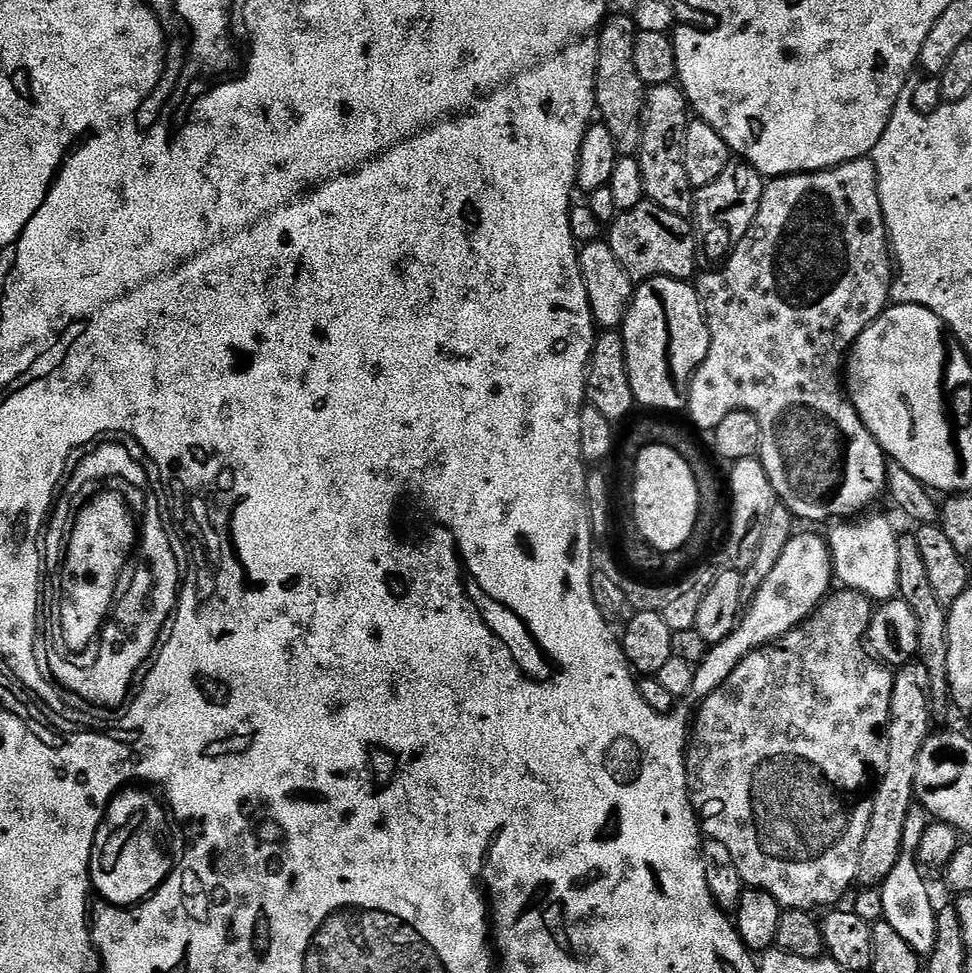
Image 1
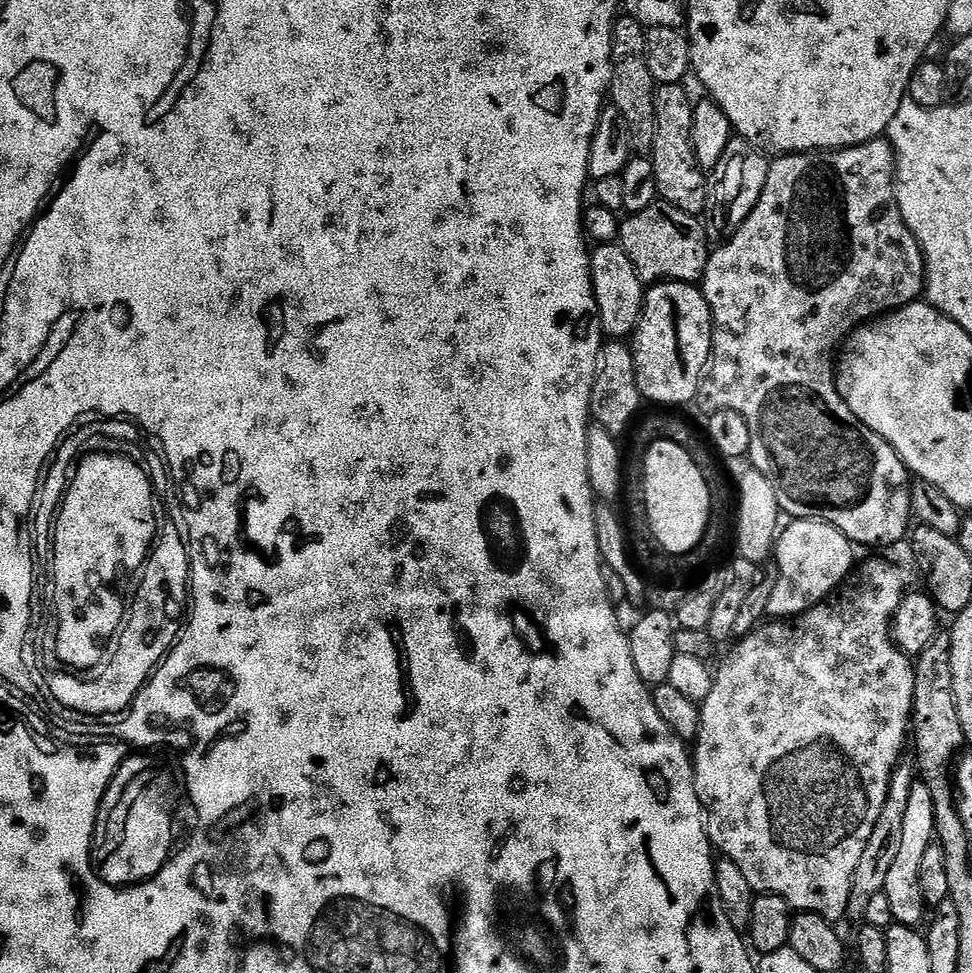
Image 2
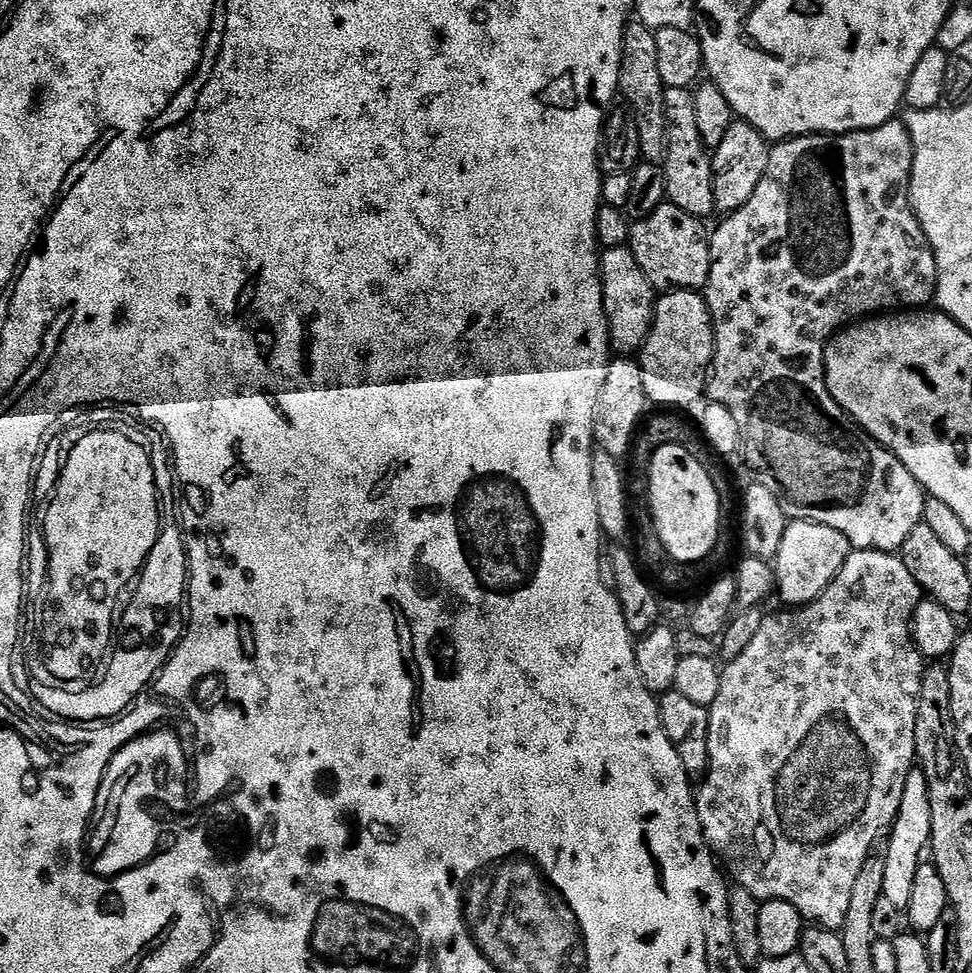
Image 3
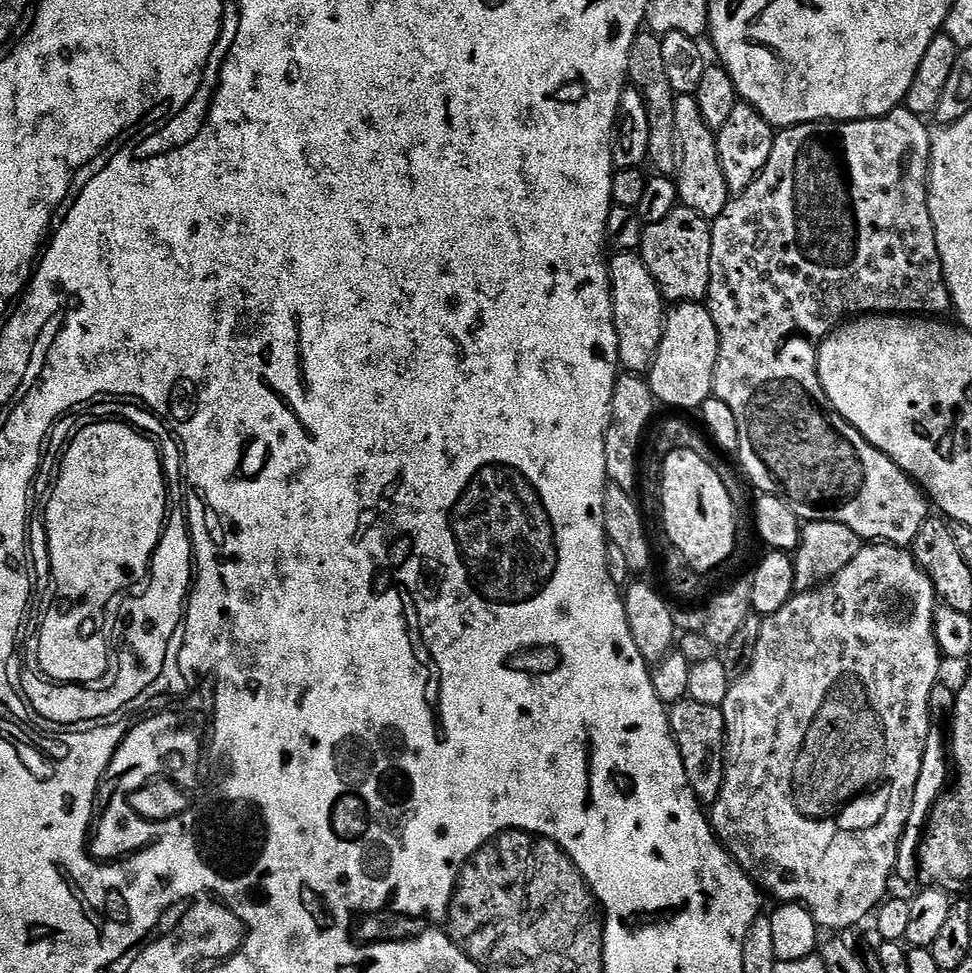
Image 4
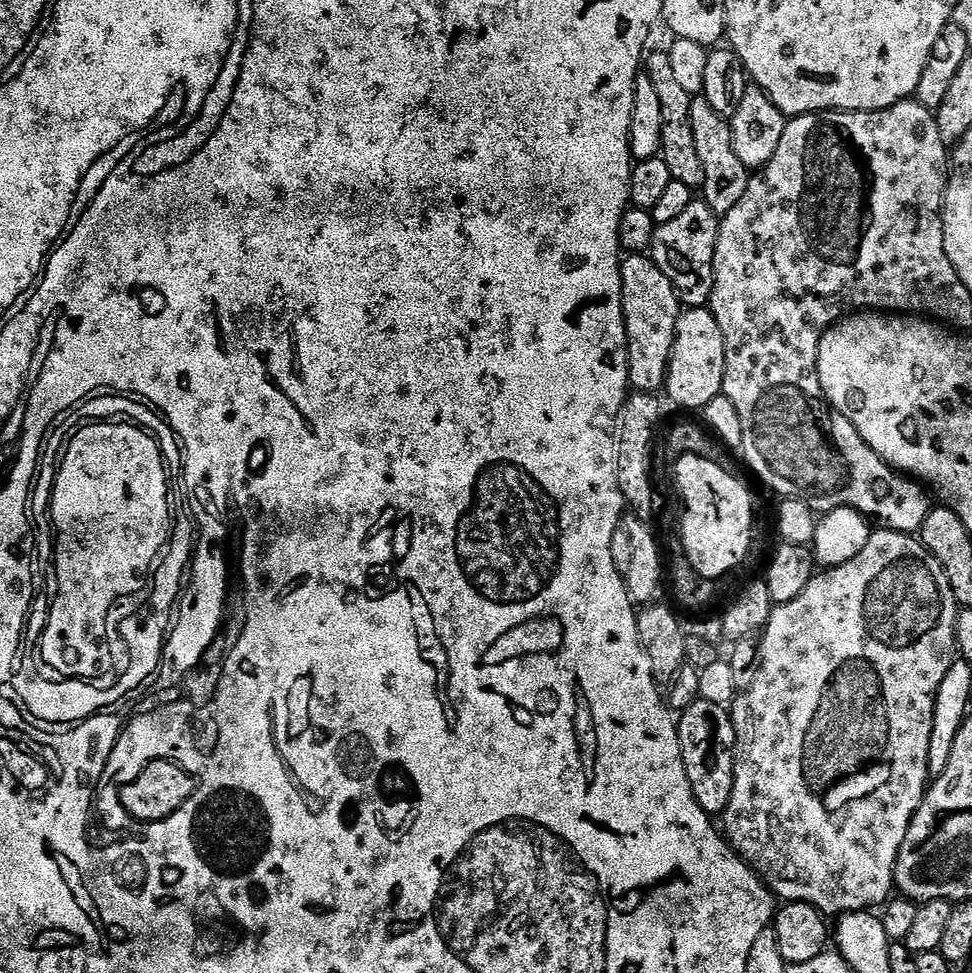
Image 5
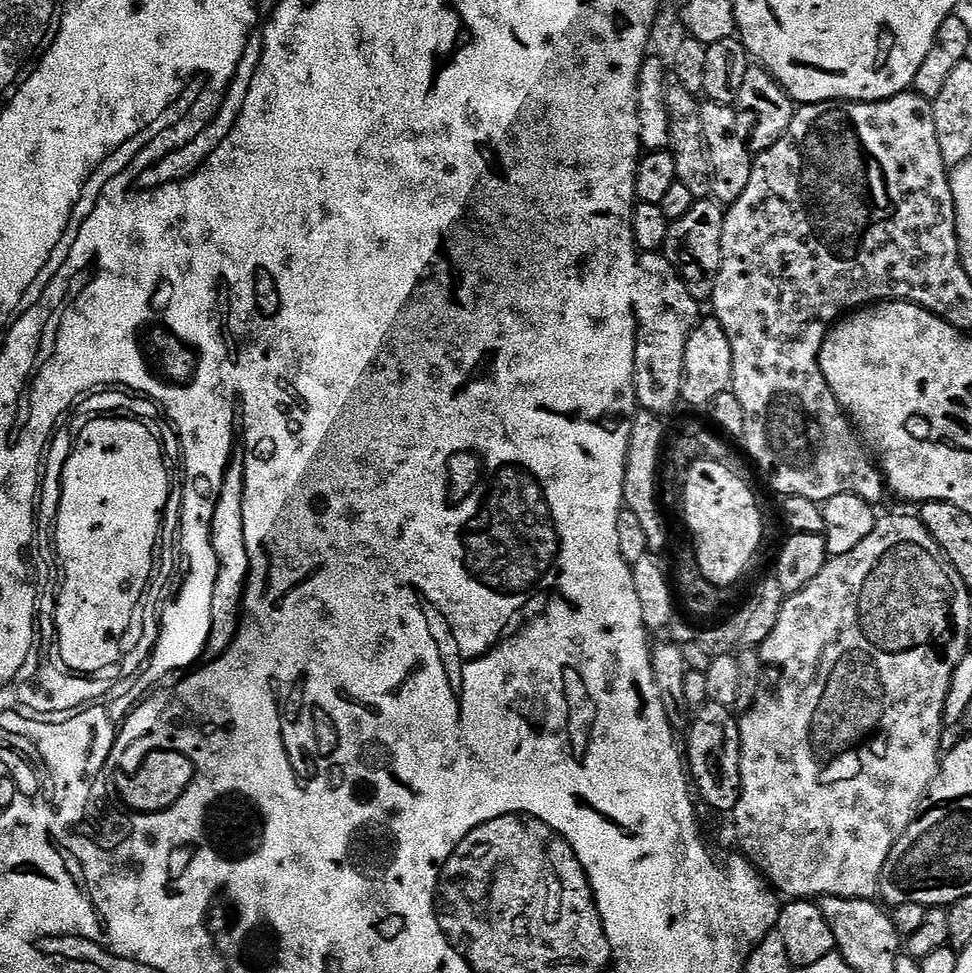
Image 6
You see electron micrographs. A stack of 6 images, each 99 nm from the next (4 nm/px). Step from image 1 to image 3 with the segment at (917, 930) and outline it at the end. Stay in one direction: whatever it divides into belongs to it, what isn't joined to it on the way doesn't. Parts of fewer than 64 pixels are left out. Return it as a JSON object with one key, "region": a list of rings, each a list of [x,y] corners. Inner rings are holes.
{"region":[[[914,770],[908,776],[906,790],[902,790],[902,806],[898,806],[896,821],[893,822],[890,835],[887,837],[888,852],[883,853],[886,866],[883,896],[891,898],[897,906],[907,909],[910,902],[910,890],[914,890],[914,874],[918,874],[918,866],[925,859],[926,849],[931,839],[932,806],[928,780],[923,772]]]}

